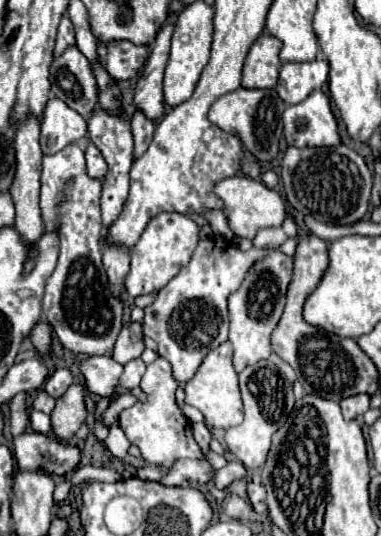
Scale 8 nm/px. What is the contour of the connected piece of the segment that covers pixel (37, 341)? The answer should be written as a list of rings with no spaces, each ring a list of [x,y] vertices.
[[[38,321],[30,335],[28,335],[28,341],[32,343],[32,347],[40,353],[40,355],[46,355],[50,353],[52,349],[52,325],[46,323],[46,321]]]

